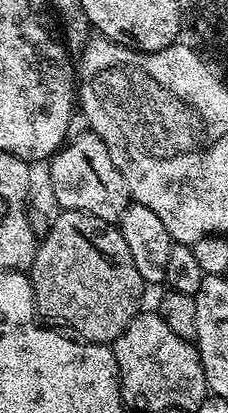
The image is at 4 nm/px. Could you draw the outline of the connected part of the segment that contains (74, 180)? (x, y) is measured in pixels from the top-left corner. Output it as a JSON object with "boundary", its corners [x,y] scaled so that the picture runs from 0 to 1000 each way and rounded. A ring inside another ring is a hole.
{"boundary":[[[364,312],[342,329],[333,327],[259,356],[215,387],[211,450],[237,462],[259,504],[294,511],[364,511],[469,535],[513,535],[579,489],[561,448],[509,390],[491,390],[474,351],[439,341],[417,317]]]}

